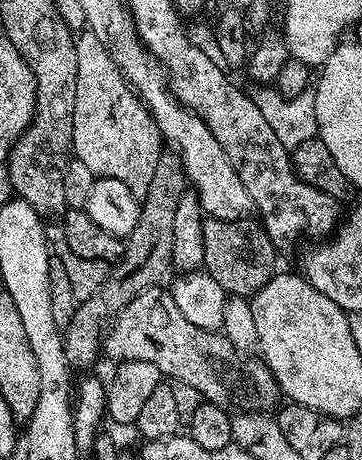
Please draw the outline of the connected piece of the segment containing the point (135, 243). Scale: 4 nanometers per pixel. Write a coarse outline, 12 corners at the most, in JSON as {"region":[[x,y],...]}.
{"region":[[158,155],[136,230],[65,325],[71,369],[93,369],[108,322],[171,271],[188,181]]}

